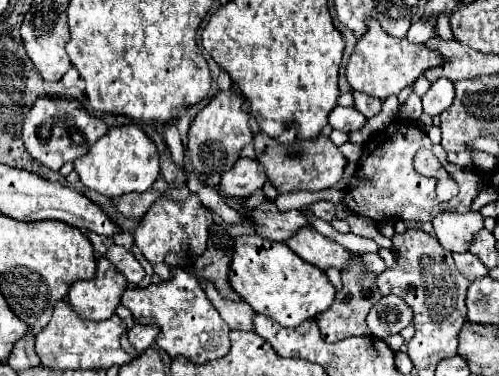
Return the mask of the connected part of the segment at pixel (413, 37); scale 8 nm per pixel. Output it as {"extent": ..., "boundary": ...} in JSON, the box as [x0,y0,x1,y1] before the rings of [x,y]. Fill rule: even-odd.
{"extent":[407,16,438,42],"boundary":[[[436,16],[416,20],[407,32],[407,38],[410,42],[426,42],[436,36],[438,36],[436,34]]]}

